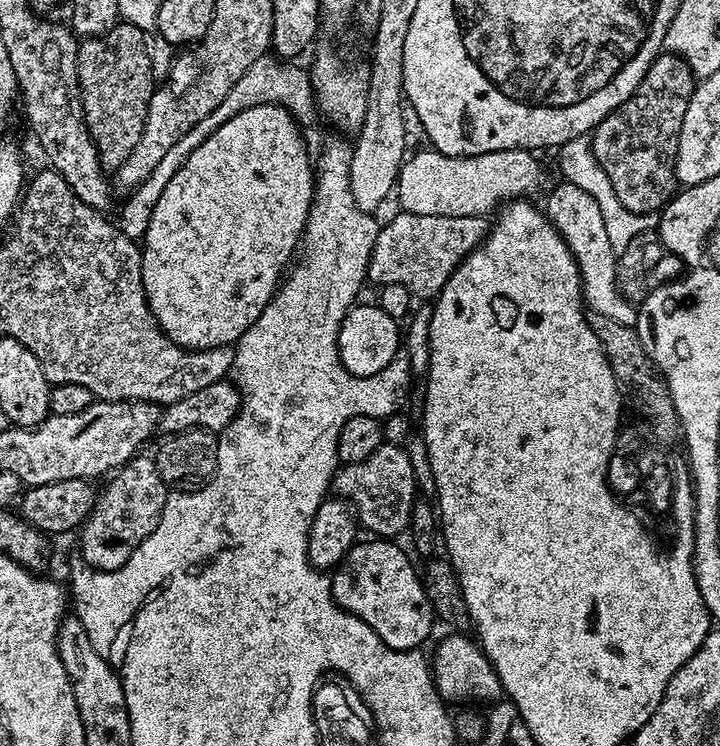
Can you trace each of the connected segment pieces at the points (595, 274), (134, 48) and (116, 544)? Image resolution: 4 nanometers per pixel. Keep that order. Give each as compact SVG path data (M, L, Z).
M564 180L553 188L546 200L544 210L548 219L559 230L560 236L566 241L568 249L574 254L575 261L578 262L581 292L584 295L585 305L593 312L605 314L616 322L635 327L638 310L617 288L616 257L618 253L613 250L610 238L607 236L598 202L595 202L586 190Z
M117 22L100 36L81 39L76 49L76 69L84 121L101 166L105 173L114 174L138 146L152 101L154 73L146 33L137 24Z
M137 454L111 473L108 485L99 489L94 506L78 529L79 555L97 572L118 570L134 550L158 526L170 495L169 485L158 474L151 455Z

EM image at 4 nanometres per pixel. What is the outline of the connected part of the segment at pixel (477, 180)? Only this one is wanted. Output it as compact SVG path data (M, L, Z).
M507 148L497 152L487 152L477 156L447 156L435 150L416 152L407 157L400 167L399 181L395 195L400 195L399 207L419 216L438 214L439 216L488 216L510 200L535 197L535 192L544 184L544 168L535 160L531 151L523 148Z

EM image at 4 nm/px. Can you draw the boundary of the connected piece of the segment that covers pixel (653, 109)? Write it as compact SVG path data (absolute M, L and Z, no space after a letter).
M661 54L646 70L638 90L622 102L603 122L593 128L590 133L592 153L602 170L606 170L606 178L610 178L610 186L614 186L614 194L626 210L635 212L659 213L664 205L676 195L678 181L676 179L676 155L678 154L678 138L682 130L682 118L686 118L686 106L690 106L692 92L698 83L692 75L690 66L681 56Z

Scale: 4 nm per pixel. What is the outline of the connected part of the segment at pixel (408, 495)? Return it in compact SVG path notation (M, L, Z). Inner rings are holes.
M383 443L370 458L353 464L340 464L333 471L331 491L347 502L361 529L376 538L396 538L412 522L412 511L418 499L416 468L408 457L407 447Z

